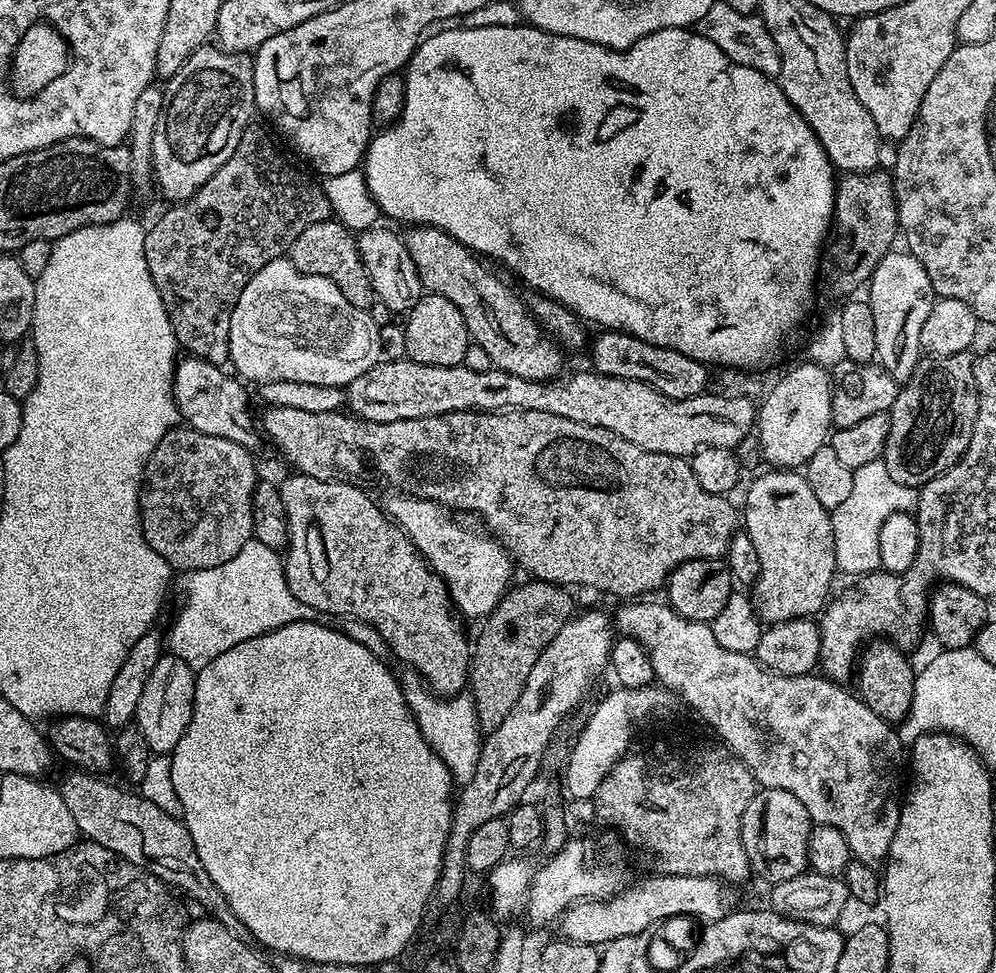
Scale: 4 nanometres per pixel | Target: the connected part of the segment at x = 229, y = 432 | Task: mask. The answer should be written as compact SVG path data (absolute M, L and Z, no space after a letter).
M186 356L177 361L173 376L173 392L181 419L196 431L230 438L230 442L238 442L238 446L256 450L260 440L262 444L257 413L256 416L252 413L248 392L243 388L245 385L235 375L227 376L224 371L226 370L221 365L208 363L193 356Z

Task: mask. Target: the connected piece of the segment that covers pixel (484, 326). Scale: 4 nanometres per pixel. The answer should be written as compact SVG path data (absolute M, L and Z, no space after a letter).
M412 226L405 232L408 233L403 233L404 245L410 250L410 258L414 258L425 289L458 306L471 343L482 346L490 354L493 368L531 380L551 380L557 375L556 364L562 363L565 356L560 345L533 318L529 305L525 301L523 304L512 293L511 286L503 284L481 257L437 228Z

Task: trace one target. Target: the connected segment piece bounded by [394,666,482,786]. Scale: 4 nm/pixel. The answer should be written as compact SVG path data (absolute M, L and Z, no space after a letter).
M407 666L397 667L394 675L400 681L400 689L408 703L408 709L418 722L418 730L422 730L422 738L426 738L428 745L440 755L442 762L452 771L453 781L460 786L468 784L470 778L474 778L482 743L482 729L471 695L459 694L445 698L433 692L420 675Z

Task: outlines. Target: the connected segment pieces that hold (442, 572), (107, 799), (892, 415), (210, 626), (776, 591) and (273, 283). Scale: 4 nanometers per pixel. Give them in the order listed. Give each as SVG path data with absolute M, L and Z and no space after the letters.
M407 494L392 495L396 496L383 501L384 511L396 521L413 546L424 555L424 560L431 566L432 571L444 579L455 611L461 617L469 616L477 622L491 615L513 583L514 561L500 541L483 531L480 533L467 528L462 521L455 520L460 518L433 500L423 500Z
M72 770L58 784L60 796L77 823L79 835L98 846L106 846L106 850L114 850L114 854L154 874L177 893L185 892L189 901L202 906L205 917L218 921L229 931L229 935L238 942L244 942L246 926L238 921L238 916L229 909L226 898L222 898L222 890L218 890L210 874L206 874L206 866L202 866L202 858L198 858L198 850L194 850L194 838L190 838L190 830L184 825L183 819L166 814L166 811L160 810L135 791L127 792L104 779L108 778Z
M968 350L950 354L948 357L924 358L911 378L903 381L898 398L888 413L890 434L886 438L882 457L886 470L890 470L890 478L894 478L894 482L902 482L906 486L919 489L926 482L938 478L955 466L970 446L970 434L974 434L974 422L978 418L978 394L972 377L973 359L973 353Z
M253 539L248 540L246 546L242 546L242 550L222 566L185 571L179 577L178 588L179 584L184 591L184 605L172 629L167 629L166 648L194 670L210 666L218 654L234 650L238 642L264 636L294 622L316 620L318 616L314 609L298 602L298 598L290 594L281 553Z
M767 471L759 473L761 476L749 486L748 493L744 496L742 528L758 549L760 573L750 588L753 610L765 625L770 625L787 620L812 618L823 612L833 595L832 579L838 576L838 569L829 509L824 508L822 502L818 502L818 497L814 495L814 490L810 490L810 482L806 482L803 471Z
M288 258L275 260L266 266L262 266L262 270L258 270L258 274L254 274L254 278L250 278L250 282L246 282L246 286L234 306L230 318L230 346L228 347L231 367L236 367L237 370L235 369L235 371L245 381L256 380L257 385L268 384L272 380L277 380L278 382L310 382L314 386L344 388L350 382L354 382L354 378L358 378L358 374L366 374L366 370L370 370L380 363L382 359L382 353L380 353L380 328L376 325L376 320L371 316L372 314L367 308L350 306L350 302L346 302L342 290L338 290L338 286L334 286L334 282L330 282L330 278L318 278L314 274L302 274L293 266L291 259Z

